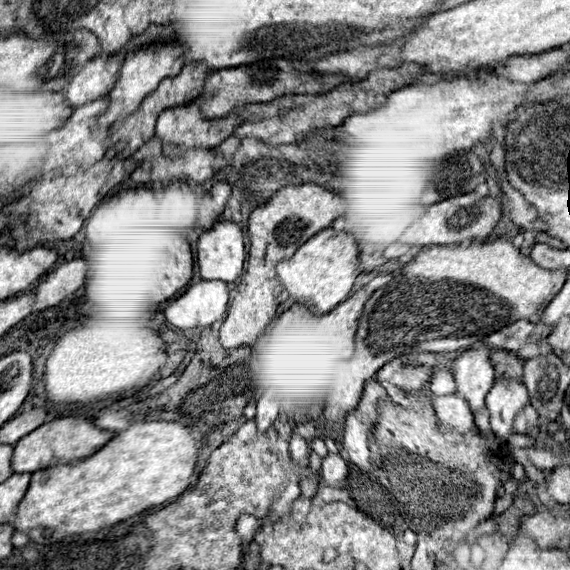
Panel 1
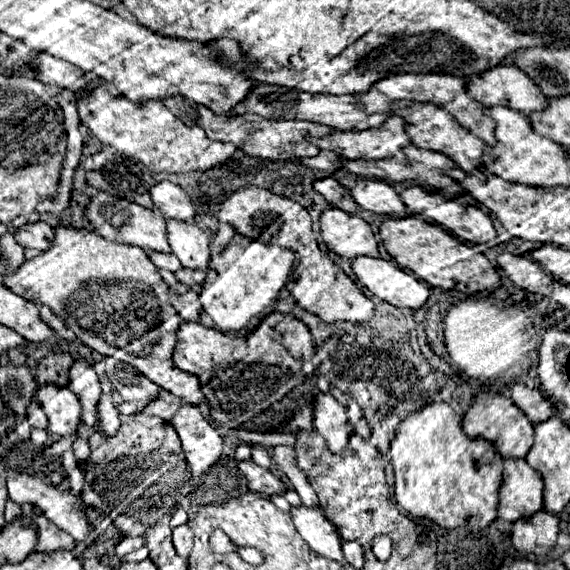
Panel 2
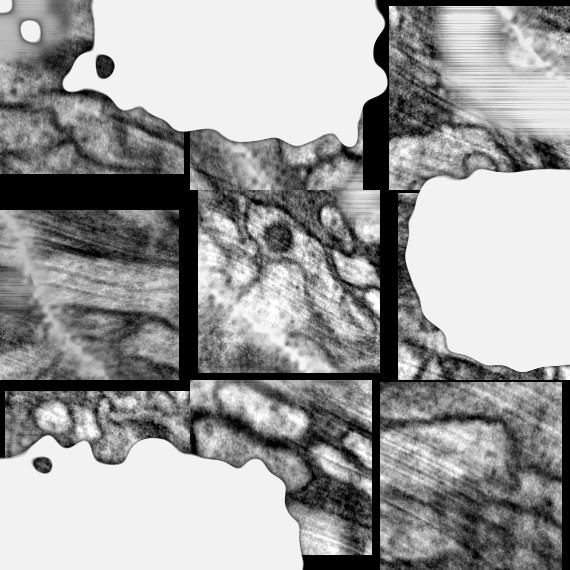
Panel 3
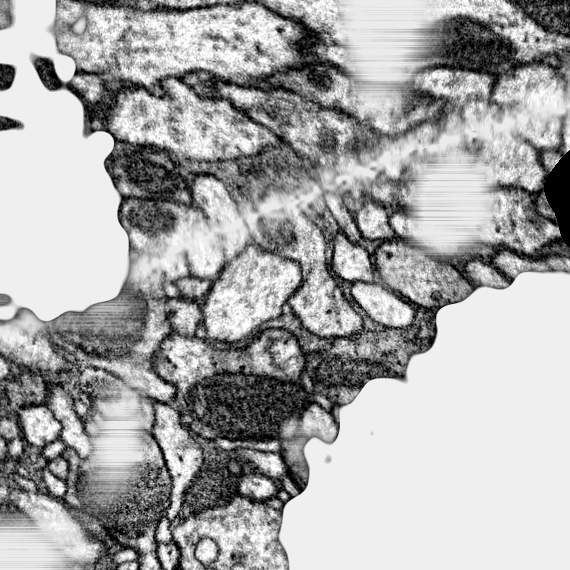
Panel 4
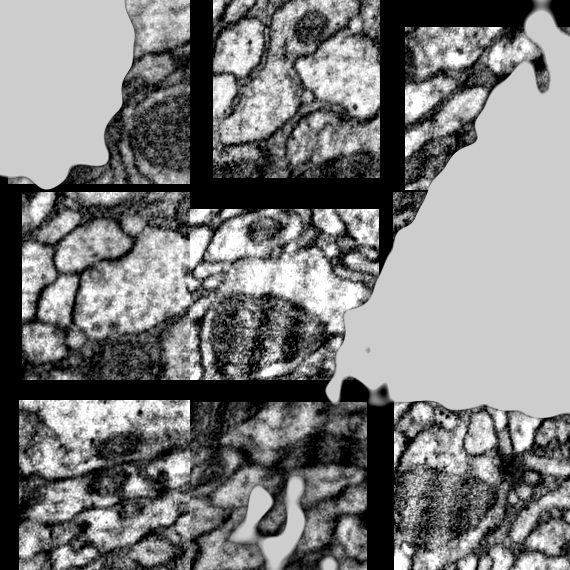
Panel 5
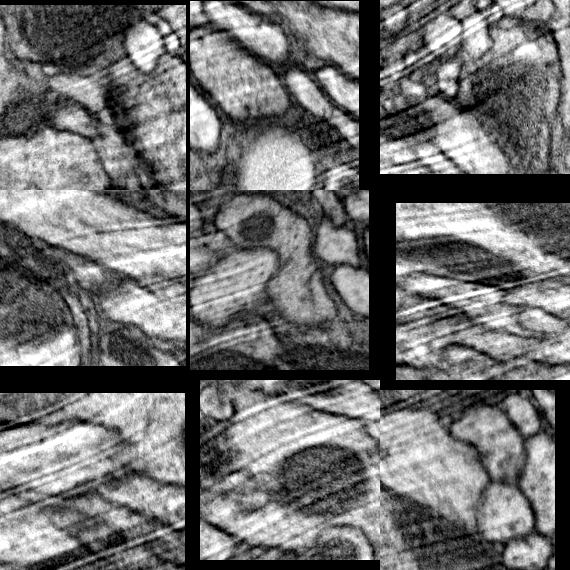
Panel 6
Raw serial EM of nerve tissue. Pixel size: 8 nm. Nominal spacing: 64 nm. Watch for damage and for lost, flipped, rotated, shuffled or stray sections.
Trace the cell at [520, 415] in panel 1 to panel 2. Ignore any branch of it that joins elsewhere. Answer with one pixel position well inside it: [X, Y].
[35, 416]

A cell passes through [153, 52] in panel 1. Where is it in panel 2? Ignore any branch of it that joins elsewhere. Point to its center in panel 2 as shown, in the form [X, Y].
[447, 93]

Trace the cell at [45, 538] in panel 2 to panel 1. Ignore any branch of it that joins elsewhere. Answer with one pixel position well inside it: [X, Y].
[551, 529]

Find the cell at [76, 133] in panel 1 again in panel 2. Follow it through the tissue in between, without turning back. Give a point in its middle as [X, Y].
[523, 157]

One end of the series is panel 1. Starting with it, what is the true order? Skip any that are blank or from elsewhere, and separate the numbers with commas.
1, 5, 2, 4, 6, 3

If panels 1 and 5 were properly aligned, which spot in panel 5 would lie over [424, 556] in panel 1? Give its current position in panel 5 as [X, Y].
[423, 568]

